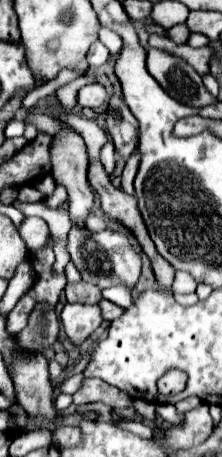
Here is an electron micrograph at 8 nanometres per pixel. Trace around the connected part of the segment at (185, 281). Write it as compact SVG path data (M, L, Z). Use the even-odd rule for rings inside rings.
M176 272L176 280L174 280L174 286L172 286L172 292L188 294L188 292L194 292L194 290L196 290L196 280L186 272Z

